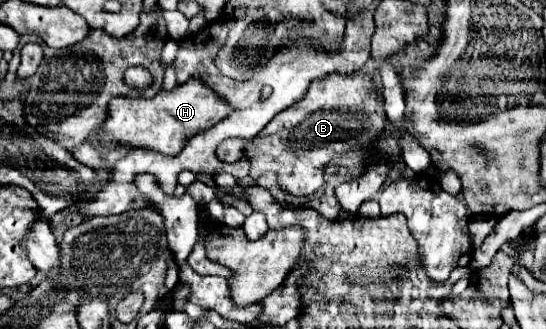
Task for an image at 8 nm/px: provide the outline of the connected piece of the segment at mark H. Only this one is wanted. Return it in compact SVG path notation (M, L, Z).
M190 80L184 86L176 86L174 92L164 92L152 100L130 100L130 98L112 98L106 106L106 120L102 132L98 134L100 146L106 150L118 148L144 148L154 150L166 156L176 156L188 138L200 130L208 130L212 124L220 122L232 108L214 94L208 86L198 80Z

